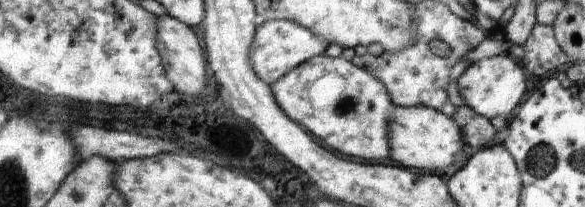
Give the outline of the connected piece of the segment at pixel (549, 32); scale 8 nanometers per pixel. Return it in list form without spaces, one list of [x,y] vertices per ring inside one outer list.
[[[535,23],[522,47],[521,62],[524,62],[525,70],[537,78],[547,76],[547,72],[553,72],[569,61],[555,40],[553,25]]]

